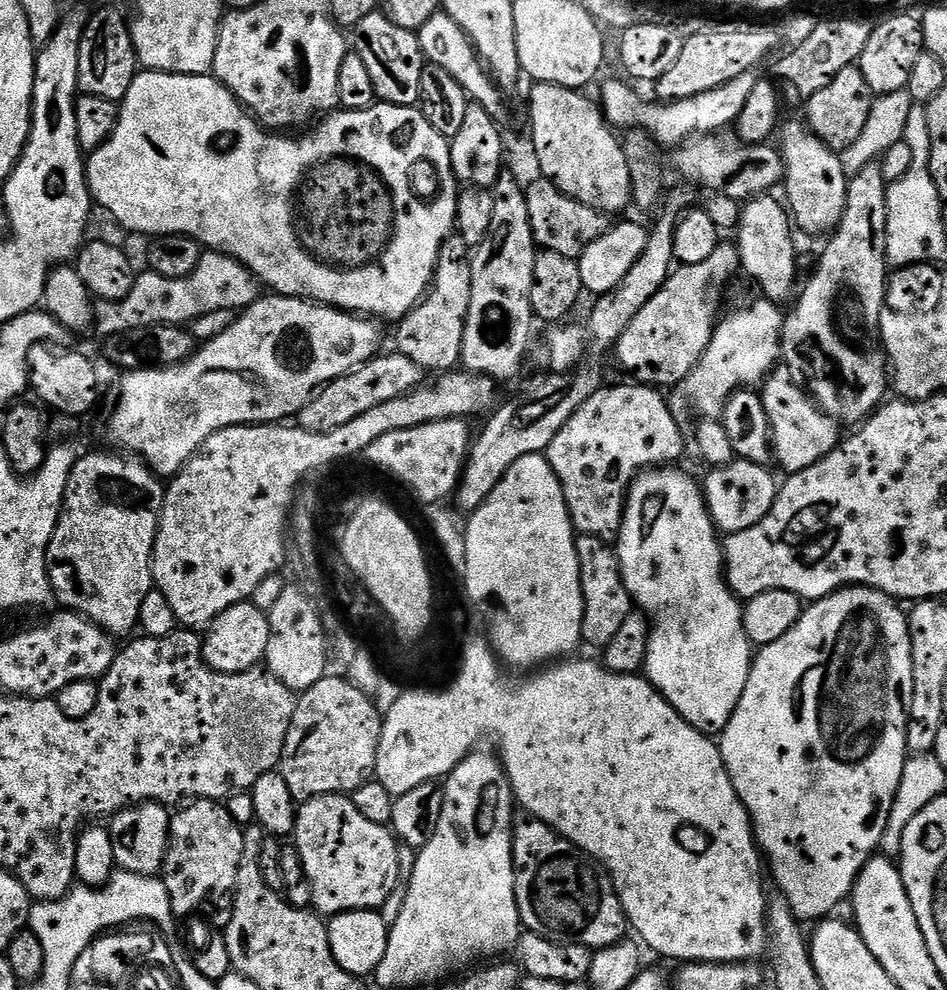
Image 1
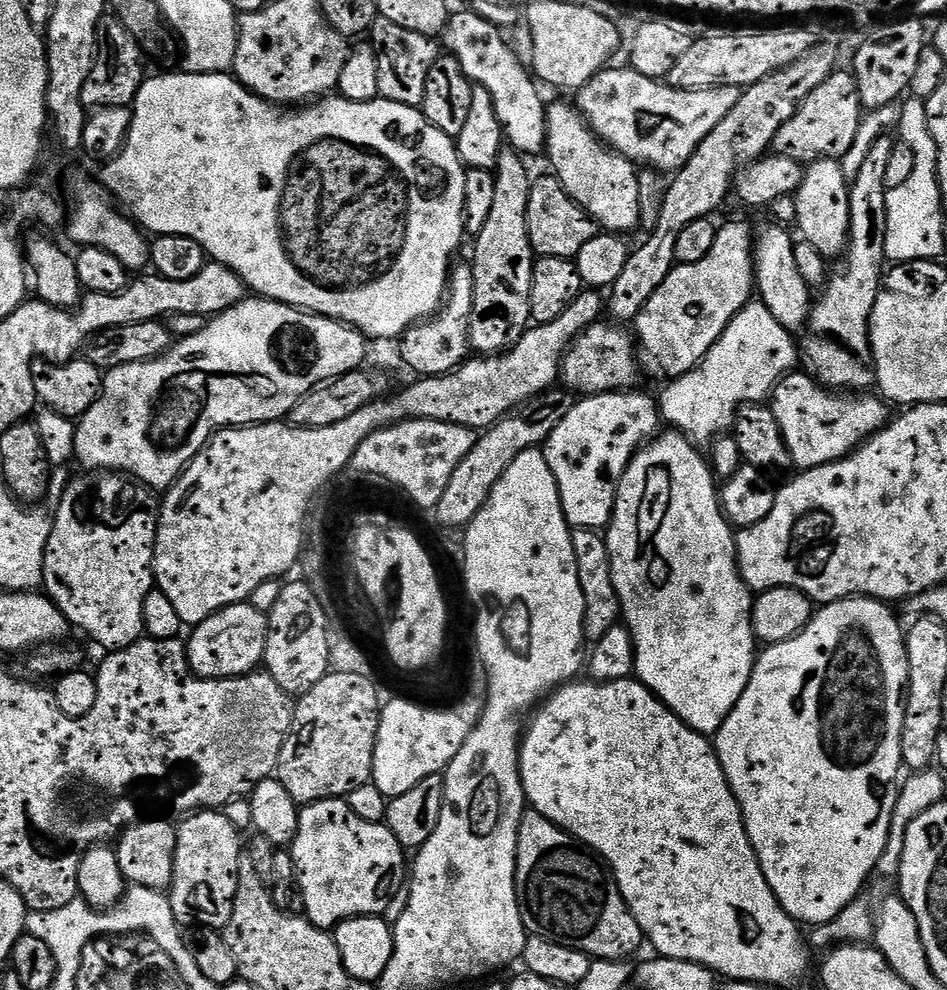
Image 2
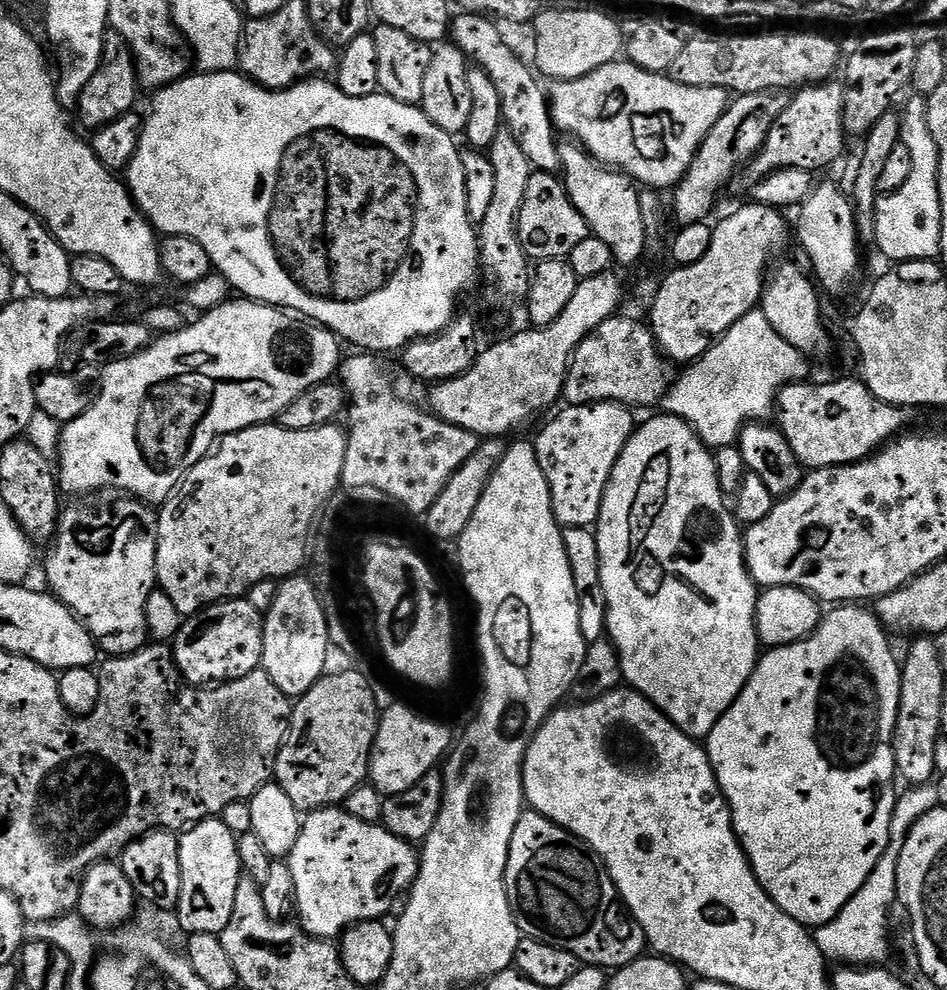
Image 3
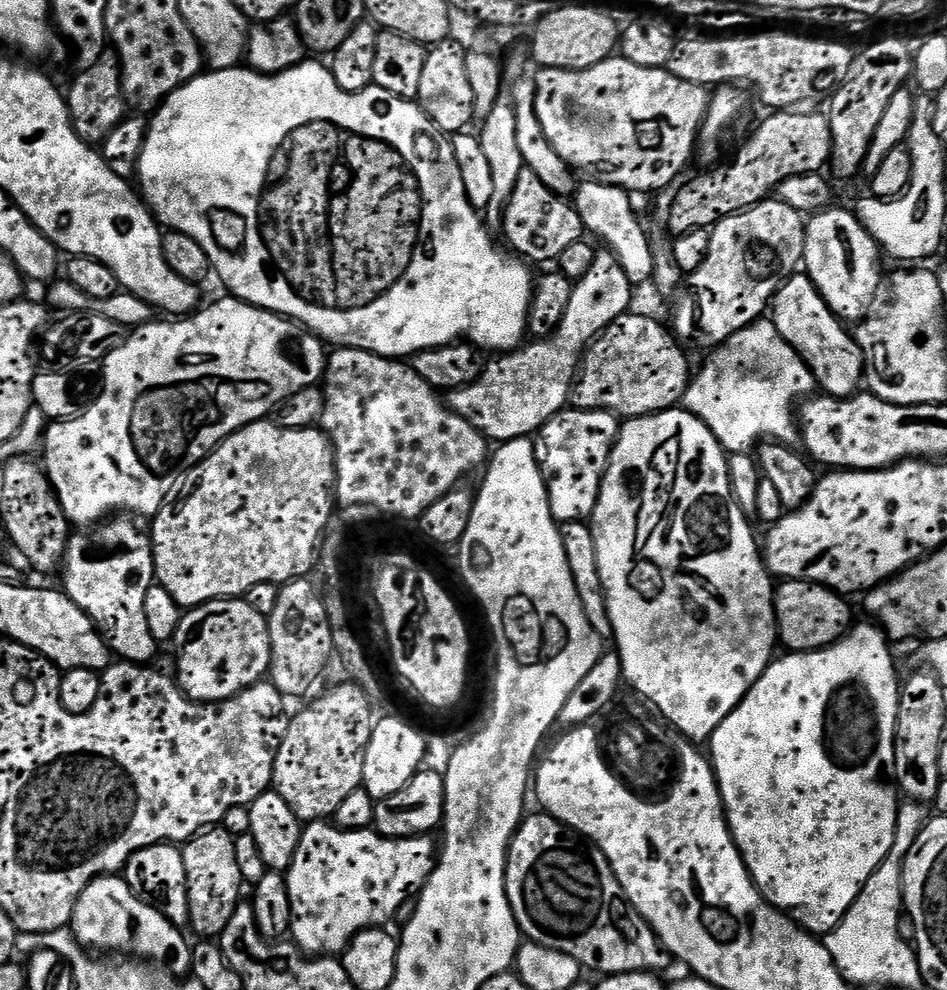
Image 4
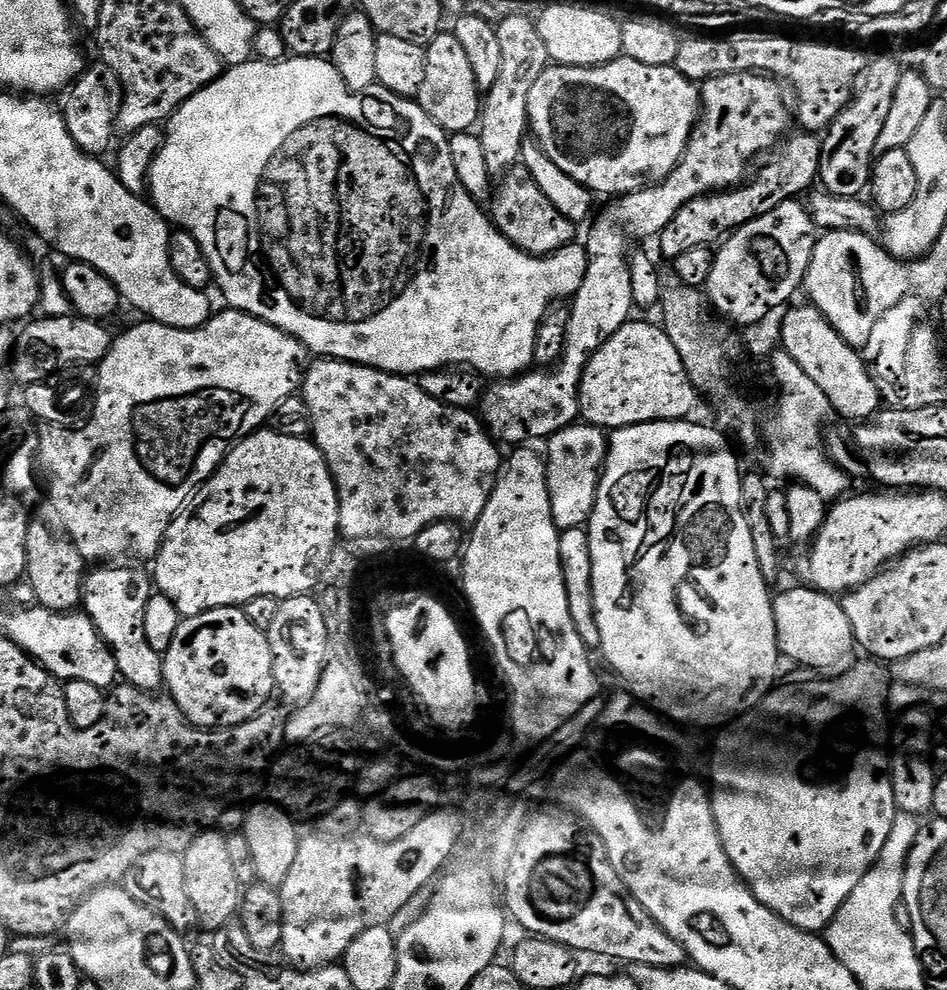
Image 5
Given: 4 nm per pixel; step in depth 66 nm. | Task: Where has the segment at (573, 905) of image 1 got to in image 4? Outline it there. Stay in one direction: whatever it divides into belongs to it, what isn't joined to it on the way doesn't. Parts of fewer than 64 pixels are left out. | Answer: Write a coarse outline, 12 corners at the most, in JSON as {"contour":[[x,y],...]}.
{"contour":[[547,814],[508,850],[531,943],[611,974],[670,963],[602,850]]}

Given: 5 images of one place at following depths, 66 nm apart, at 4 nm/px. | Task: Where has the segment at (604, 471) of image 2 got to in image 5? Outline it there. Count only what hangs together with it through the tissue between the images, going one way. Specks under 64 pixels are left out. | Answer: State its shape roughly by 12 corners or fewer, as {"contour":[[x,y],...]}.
{"contour":[[571,422],[547,437],[553,517],[592,511],[609,437]]}

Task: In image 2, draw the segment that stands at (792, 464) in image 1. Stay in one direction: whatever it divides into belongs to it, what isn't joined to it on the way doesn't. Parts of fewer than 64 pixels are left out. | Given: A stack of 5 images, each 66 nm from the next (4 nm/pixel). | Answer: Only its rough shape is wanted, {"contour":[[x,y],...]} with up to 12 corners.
{"contour":[[804,370],[770,407],[793,465],[851,456],[890,419],[879,395],[841,394]]}

